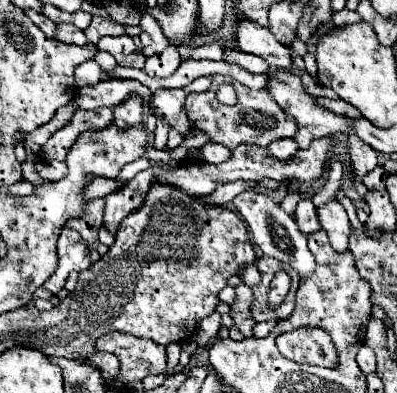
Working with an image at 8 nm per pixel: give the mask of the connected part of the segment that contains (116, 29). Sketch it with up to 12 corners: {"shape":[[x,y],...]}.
{"shape":[[93,17],[85,35],[91,43],[119,37],[125,29],[117,21]]}

